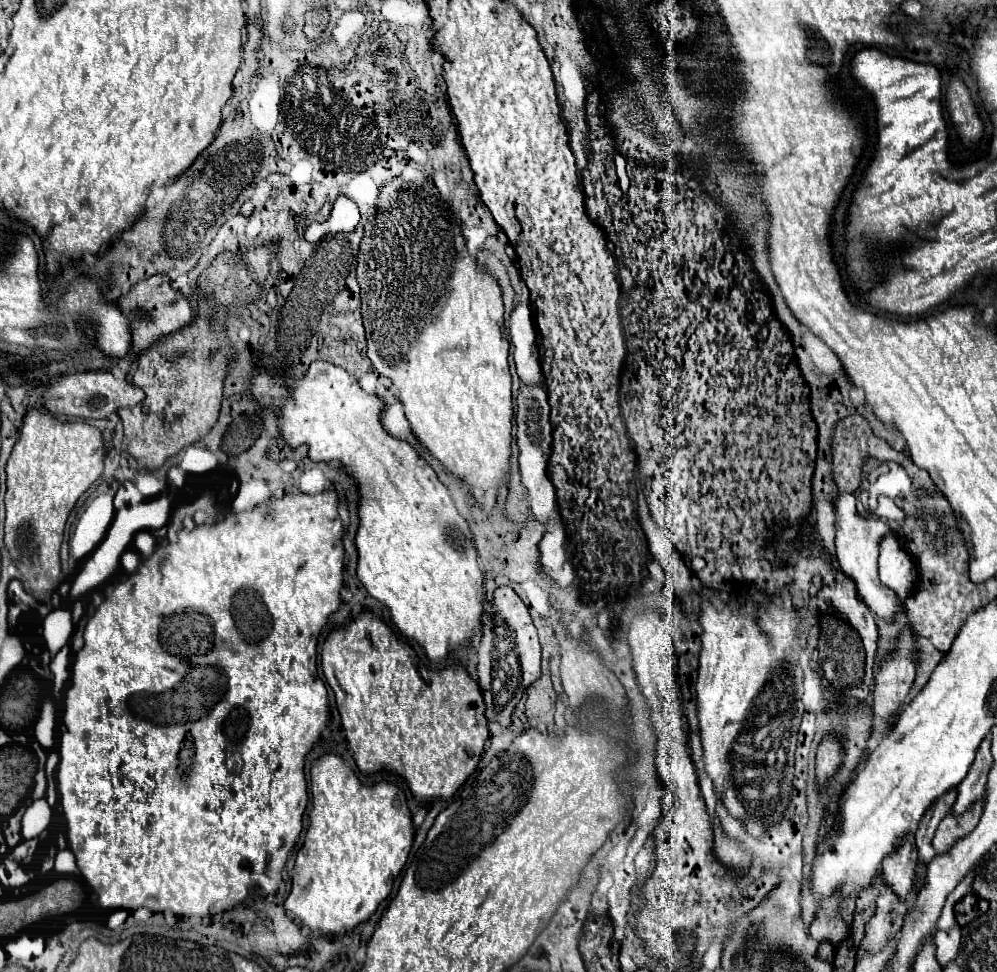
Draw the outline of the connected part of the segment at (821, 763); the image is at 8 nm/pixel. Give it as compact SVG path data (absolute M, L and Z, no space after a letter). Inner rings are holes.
M828 737L820 743L818 747L818 755L816 755L816 777L818 781L826 781L828 777L832 777L832 773L836 771L836 767L842 761L842 747L838 743L836 737Z

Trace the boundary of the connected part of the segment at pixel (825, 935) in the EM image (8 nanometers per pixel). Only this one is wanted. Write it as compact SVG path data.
M826 899L820 905L820 911L816 919L810 925L810 937L818 943L844 943L850 937L852 927L852 915L854 915L854 901L848 899L844 903L838 903L836 899Z

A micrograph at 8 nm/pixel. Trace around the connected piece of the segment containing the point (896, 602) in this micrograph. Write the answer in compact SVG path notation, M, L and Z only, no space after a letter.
M838 495L834 501L834 515L836 515L834 543L836 543L836 555L838 555L838 563L842 565L842 571L846 575L854 577L860 599L868 605L868 609L874 615L894 619L896 613L902 611L900 599L896 597L896 593L892 589L882 585L878 579L878 537L882 537L882 533L890 533L890 527L884 521L858 517L856 505L854 505L854 495Z

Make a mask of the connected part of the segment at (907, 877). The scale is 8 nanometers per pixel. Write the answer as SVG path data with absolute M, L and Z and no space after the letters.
M908 835L898 847L898 851L886 857L880 873L882 883L890 885L890 889L894 889L894 893L898 893L898 897L906 901L914 889L916 871L918 871L918 851L914 843L914 835Z

